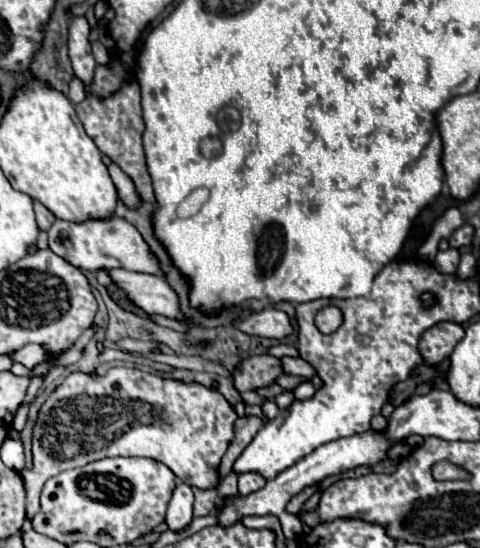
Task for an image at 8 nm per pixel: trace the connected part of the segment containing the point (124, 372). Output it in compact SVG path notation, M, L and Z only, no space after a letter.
M113 367L107 371L107 375L73 371L41 405L31 437L33 467L19 471L25 485L27 519L33 519L33 515L39 513L39 495L47 479L59 475L65 469L83 467L105 457L149 457L165 463L183 483L191 487L217 487L217 467L233 439L235 419L237 415L233 407L219 391L195 381L183 383L177 379L163 379L135 367Z

